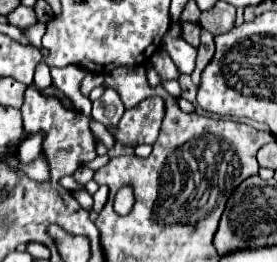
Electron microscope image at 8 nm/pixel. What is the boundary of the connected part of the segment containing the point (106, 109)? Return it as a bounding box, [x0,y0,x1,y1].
[93,90,125,134]

